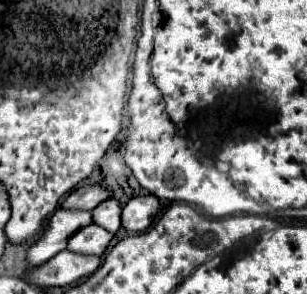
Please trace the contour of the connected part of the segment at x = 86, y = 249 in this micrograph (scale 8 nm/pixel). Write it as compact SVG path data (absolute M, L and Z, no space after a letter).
M87 225L79 229L67 243L67 249L81 255L103 255L113 235L109 231L103 231L99 225Z

